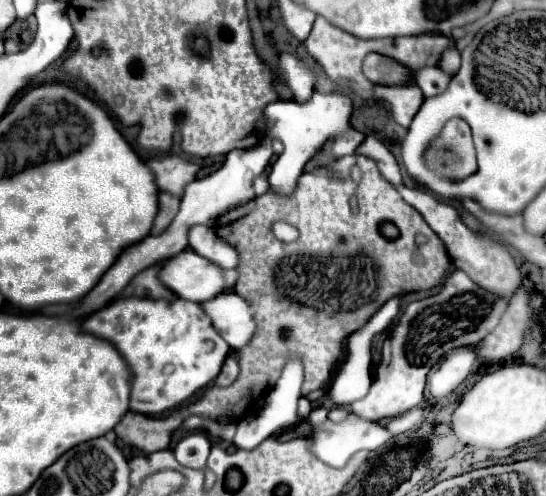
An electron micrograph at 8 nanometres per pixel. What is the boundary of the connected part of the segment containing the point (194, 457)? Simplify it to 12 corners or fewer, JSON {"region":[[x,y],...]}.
{"region":[[188,434],[173,452],[182,466],[206,468],[210,438]]}

